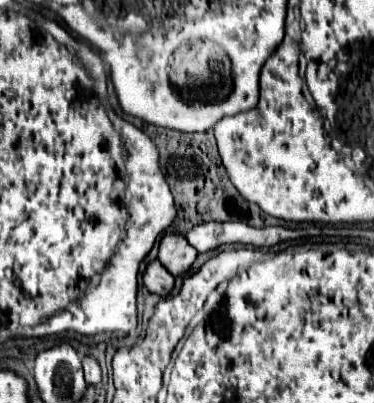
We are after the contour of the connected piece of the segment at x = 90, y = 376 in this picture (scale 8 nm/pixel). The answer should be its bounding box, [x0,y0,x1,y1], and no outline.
[83,356,101,384]

